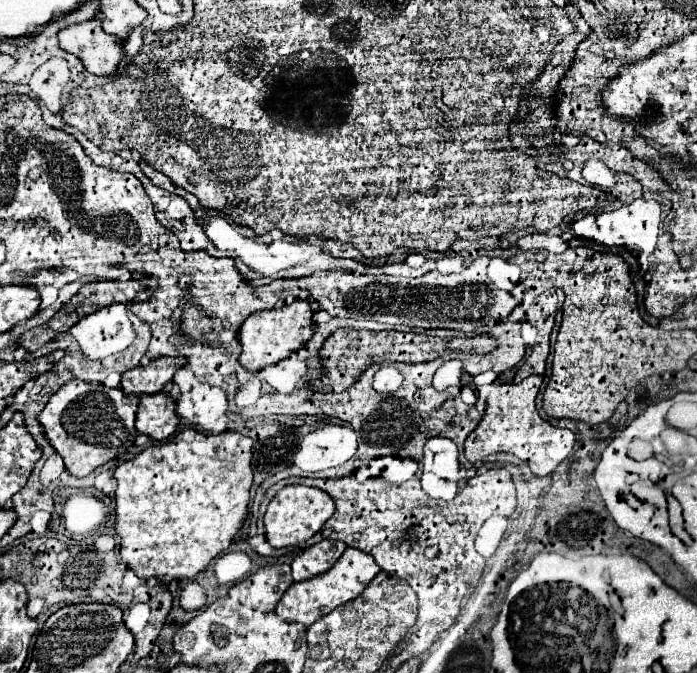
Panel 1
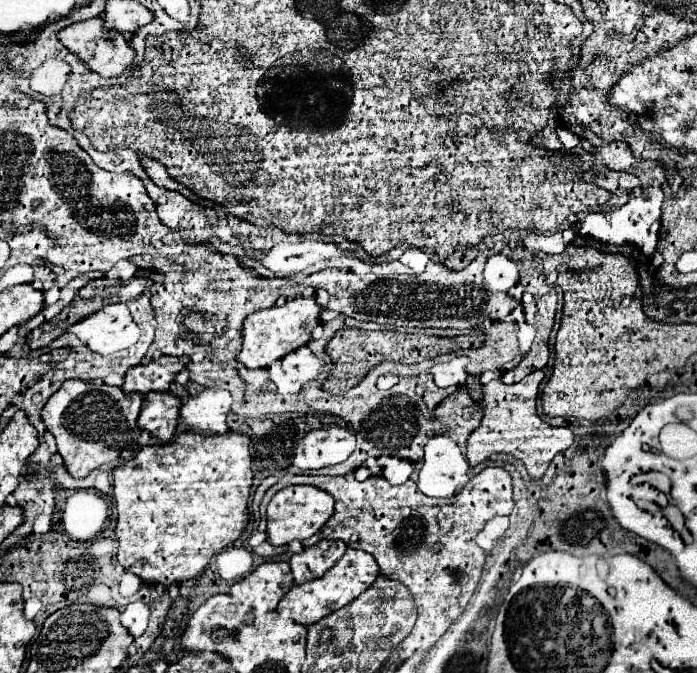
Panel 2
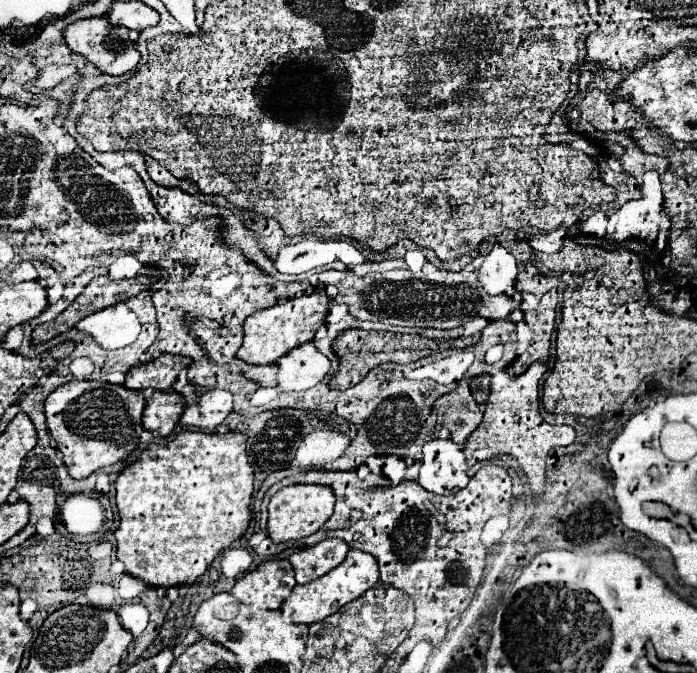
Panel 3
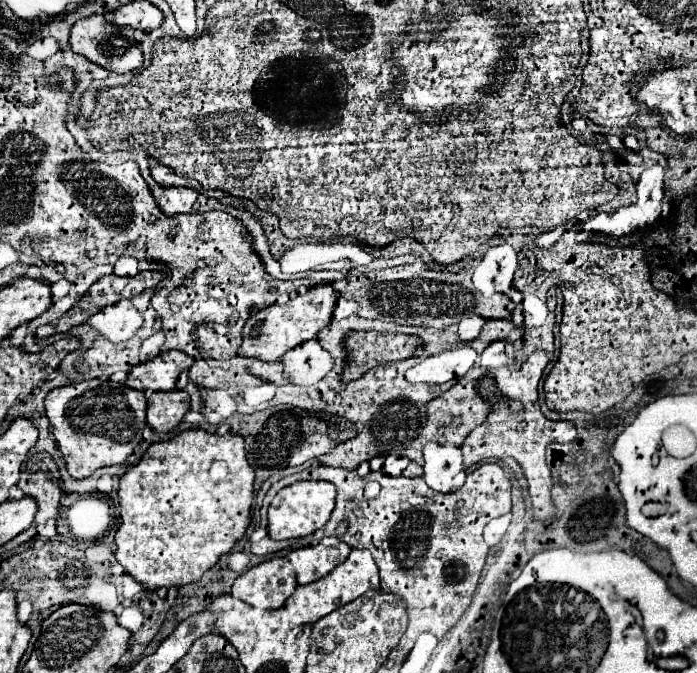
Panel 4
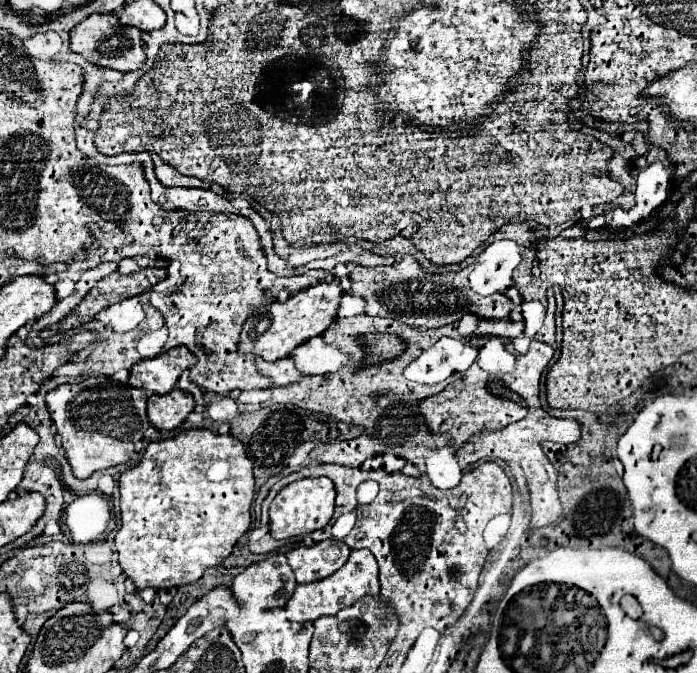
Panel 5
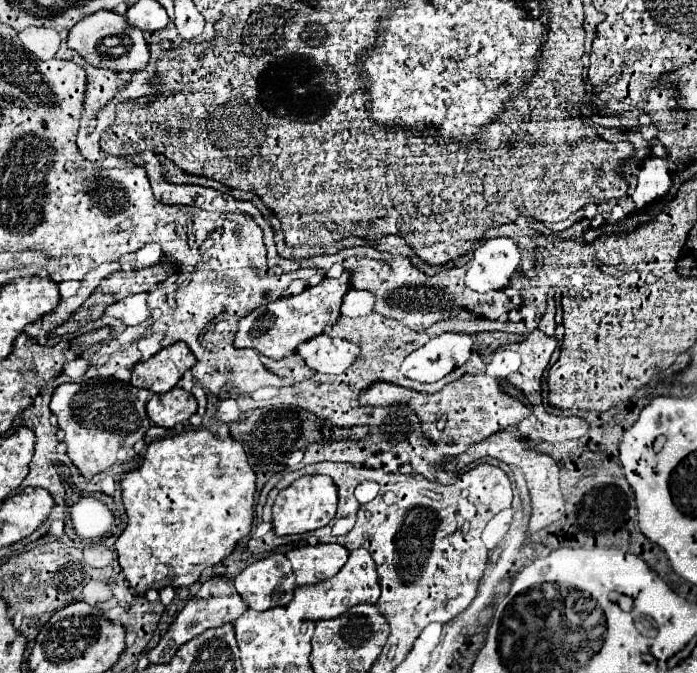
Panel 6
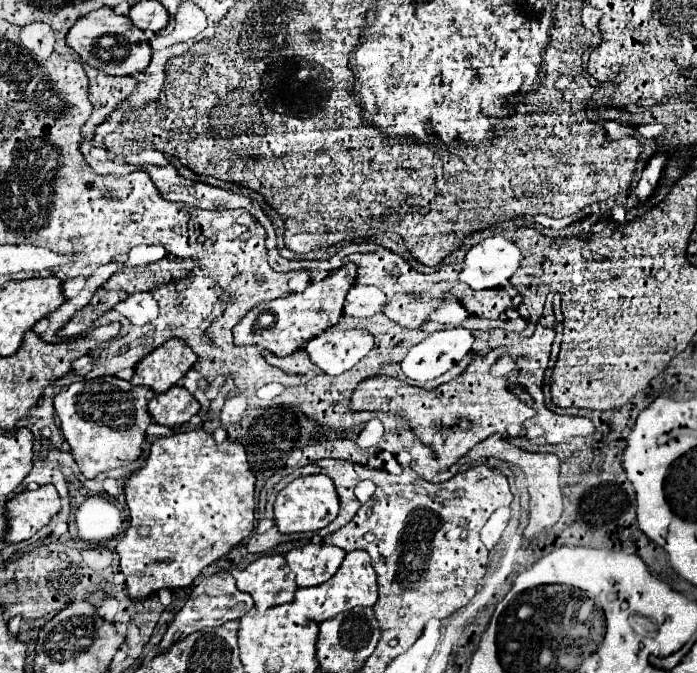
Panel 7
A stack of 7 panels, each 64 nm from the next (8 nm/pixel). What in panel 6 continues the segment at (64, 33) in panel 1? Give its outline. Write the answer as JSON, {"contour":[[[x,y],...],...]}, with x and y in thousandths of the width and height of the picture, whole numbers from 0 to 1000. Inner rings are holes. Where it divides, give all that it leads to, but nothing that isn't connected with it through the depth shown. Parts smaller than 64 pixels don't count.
{"contour":[[[141,15],[109,33],[98,51],[98,68],[109,74],[126,95],[164,107],[198,107],[209,101],[215,89],[215,74],[204,45],[187,39],[178,24],[158,15]]]}

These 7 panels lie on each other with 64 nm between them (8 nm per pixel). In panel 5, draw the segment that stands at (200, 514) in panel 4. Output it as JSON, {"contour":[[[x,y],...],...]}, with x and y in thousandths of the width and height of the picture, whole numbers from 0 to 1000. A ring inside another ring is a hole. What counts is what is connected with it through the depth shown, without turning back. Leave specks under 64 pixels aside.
{"contour":[[[267,639],[250,651],[218,657],[212,660],[201,689],[178,701],[169,719],[175,785],[164,805],[169,835],[198,880],[212,871],[230,877],[284,865],[296,844],[313,841],[324,826],[330,826],[336,808],[356,790],[362,776],[362,686],[356,684],[347,657],[330,645],[316,648],[301,639]]]}

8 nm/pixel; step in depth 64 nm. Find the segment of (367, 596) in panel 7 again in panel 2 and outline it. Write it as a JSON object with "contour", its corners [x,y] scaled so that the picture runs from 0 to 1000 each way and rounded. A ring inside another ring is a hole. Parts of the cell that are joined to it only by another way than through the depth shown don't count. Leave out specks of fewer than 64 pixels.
{"contour":[[[499,814],[496,823],[482,835],[482,841],[473,844],[465,856],[445,862],[439,868],[430,868],[430,871],[422,868],[419,877],[402,892],[399,909],[416,915],[425,927],[433,927],[433,930],[453,927],[462,918],[468,918],[471,912],[476,912],[479,906],[488,906],[491,900],[496,900],[499,895],[514,889],[525,874],[534,871],[534,865],[542,859],[542,853],[545,853],[542,838],[528,820]]]}

